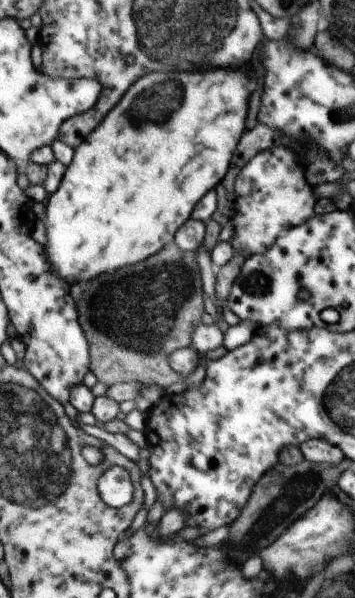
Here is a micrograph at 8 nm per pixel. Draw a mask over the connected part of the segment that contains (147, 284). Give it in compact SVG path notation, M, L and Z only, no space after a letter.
M174 243L165 246L162 251L136 263L136 265L128 265L128 267L122 267L118 269L116 273L101 275L95 279L92 279L86 283L86 287L89 286L89 291L84 291L83 286L83 295L80 295L80 299L75 301L75 305L78 313L78 323L84 331L86 340L89 344L90 349L90 364L89 371L94 373L98 382L106 383L106 385L115 385L118 383L140 383L143 385L148 385L148 383L154 383L158 387L166 390L174 383L184 382L187 377L183 377L173 371L168 365L168 355L174 353L181 348L186 348L192 344L192 335L193 331L201 324L203 317L205 315L204 300L205 294L203 293L203 284L200 274L200 265L198 265L197 253L190 251L182 251Z

